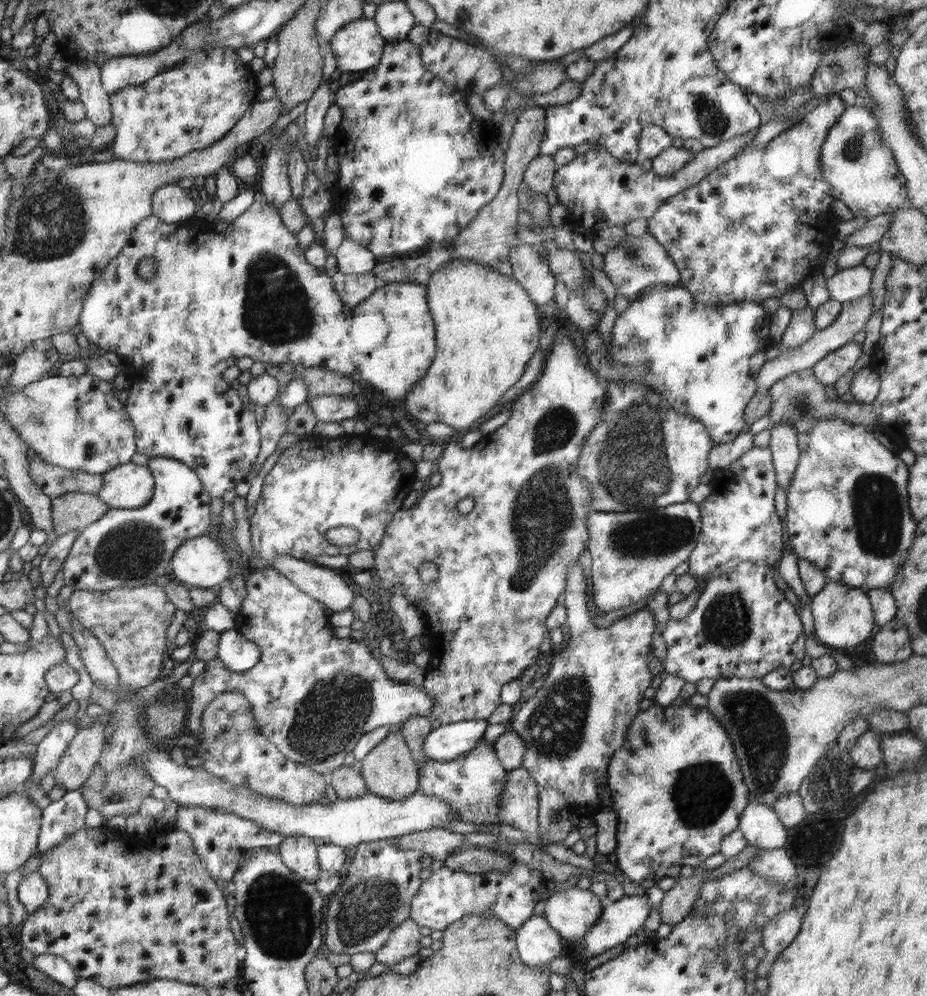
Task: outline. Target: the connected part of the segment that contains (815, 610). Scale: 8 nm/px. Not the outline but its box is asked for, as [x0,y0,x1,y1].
[809,579,874,648]

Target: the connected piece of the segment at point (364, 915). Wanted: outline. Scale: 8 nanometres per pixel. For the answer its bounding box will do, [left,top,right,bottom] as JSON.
[324,840,425,953]

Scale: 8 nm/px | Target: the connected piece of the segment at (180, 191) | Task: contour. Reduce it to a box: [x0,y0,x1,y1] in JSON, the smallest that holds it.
[154,183,196,223]

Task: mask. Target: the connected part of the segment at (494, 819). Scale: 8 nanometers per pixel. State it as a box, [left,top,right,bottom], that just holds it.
[420,740,508,824]

